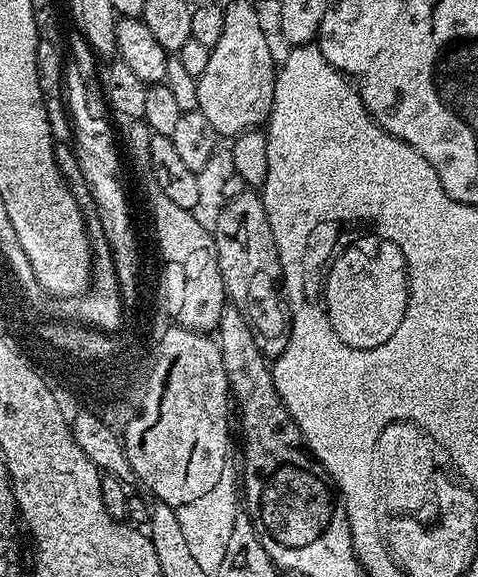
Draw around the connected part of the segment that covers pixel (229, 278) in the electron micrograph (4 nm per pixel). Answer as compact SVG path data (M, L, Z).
M242 190L234 196L218 212L218 221L212 224L216 254L220 262L220 274L224 278L226 295L229 303L240 314L244 314L244 322L248 322L248 330L252 330L252 338L256 338L256 346L260 346L263 356L277 358L284 354L290 337L290 322L287 305L280 291L282 267L278 261L276 242L272 238L272 226L268 226L266 211L262 205L262 197L257 191Z

